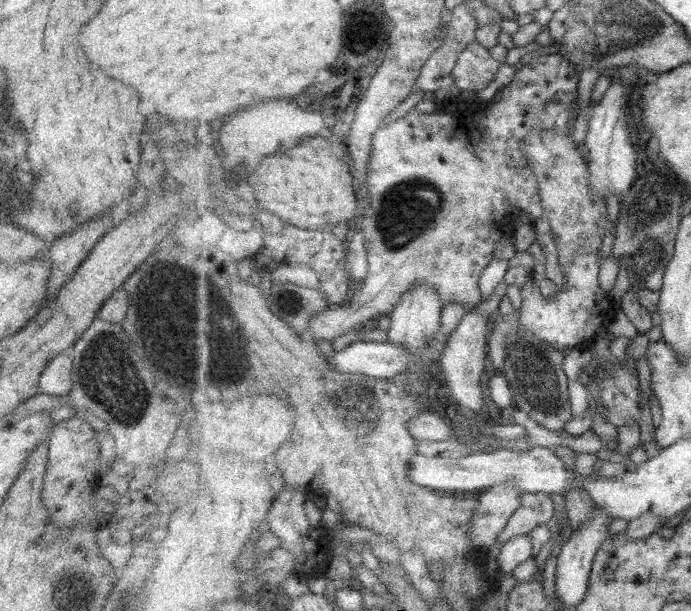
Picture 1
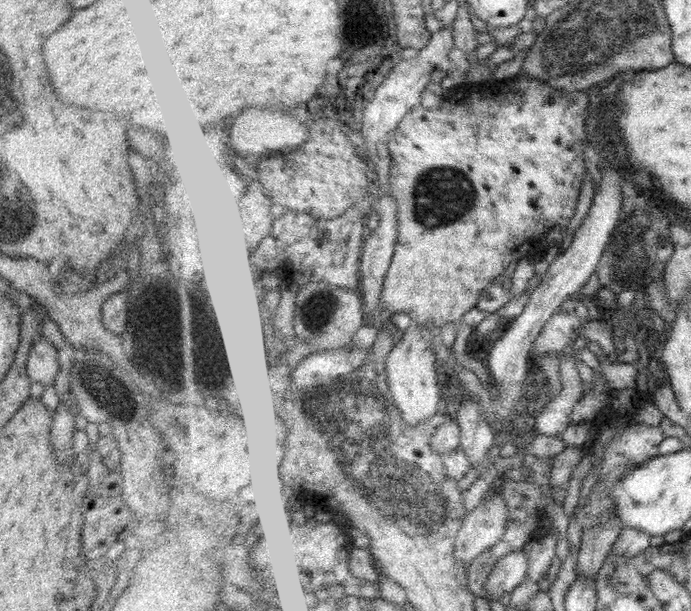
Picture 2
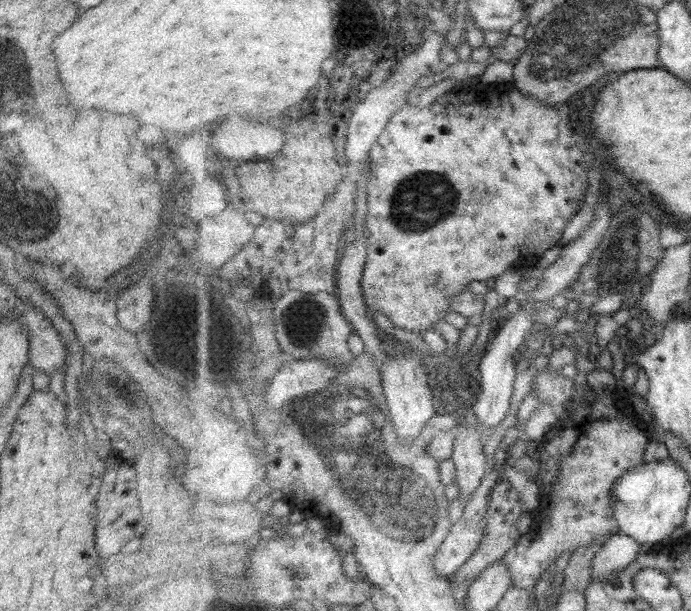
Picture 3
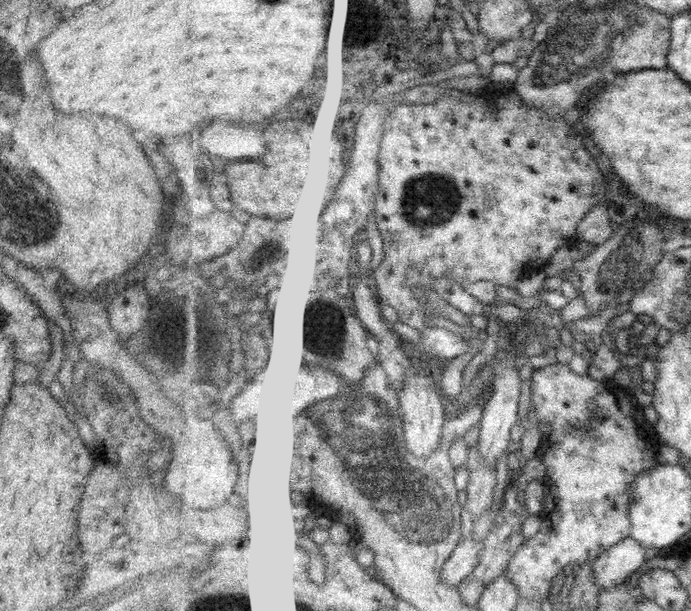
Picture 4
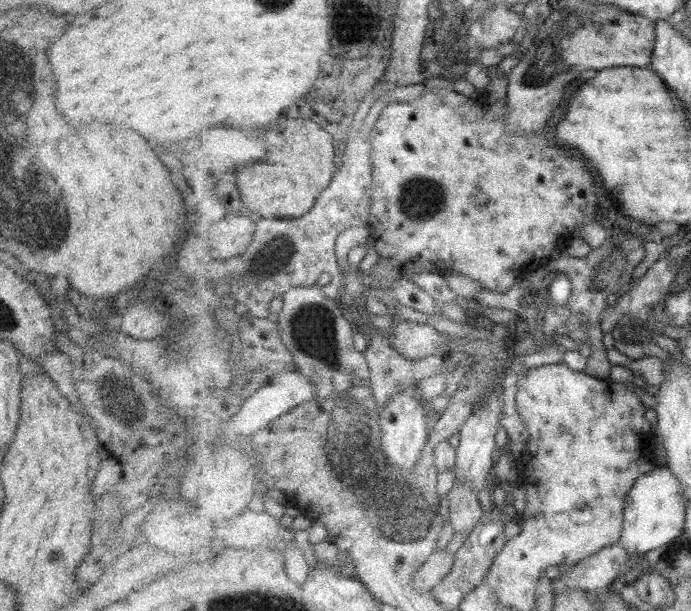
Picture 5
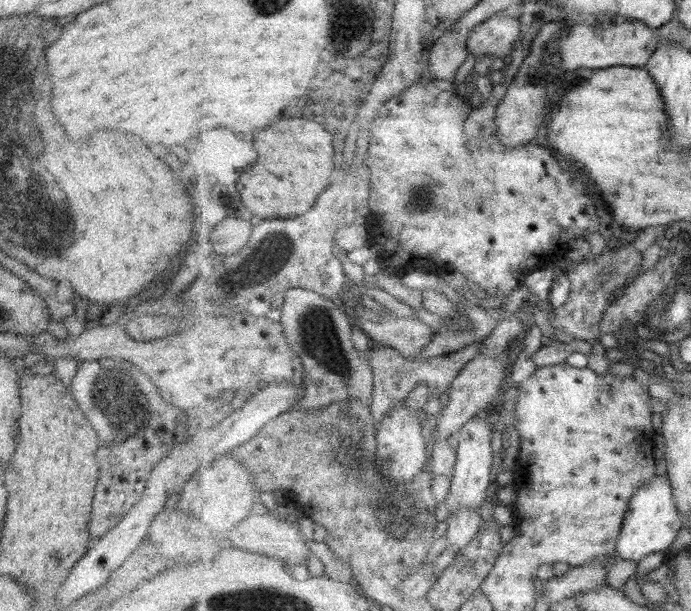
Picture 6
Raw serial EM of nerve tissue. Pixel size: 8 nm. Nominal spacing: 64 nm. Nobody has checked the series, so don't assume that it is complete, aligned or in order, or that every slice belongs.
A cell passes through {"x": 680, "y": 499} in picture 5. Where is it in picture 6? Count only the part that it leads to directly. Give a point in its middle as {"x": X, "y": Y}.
{"x": 654, "y": 521}

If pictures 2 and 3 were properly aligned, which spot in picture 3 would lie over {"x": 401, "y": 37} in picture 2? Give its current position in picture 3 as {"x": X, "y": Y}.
{"x": 398, "y": 38}

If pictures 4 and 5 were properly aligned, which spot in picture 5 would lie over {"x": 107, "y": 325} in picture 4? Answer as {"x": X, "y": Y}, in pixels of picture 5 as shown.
{"x": 116, "y": 326}

